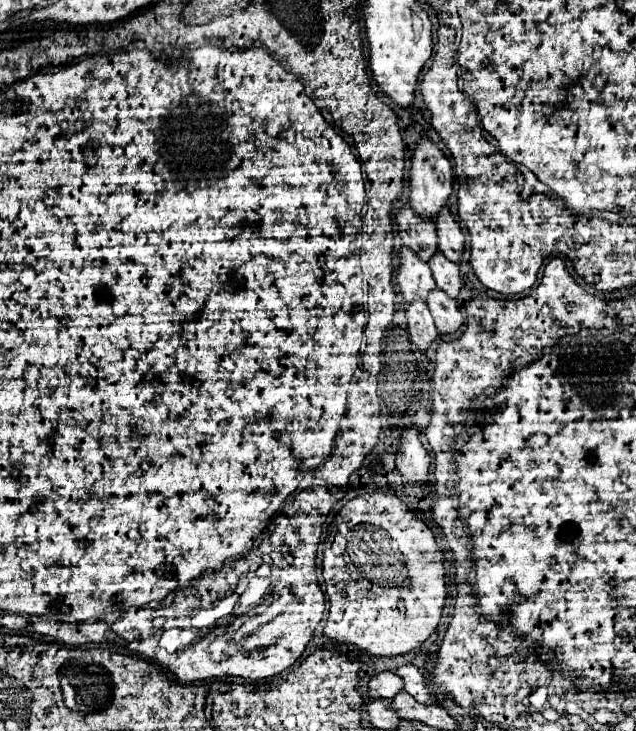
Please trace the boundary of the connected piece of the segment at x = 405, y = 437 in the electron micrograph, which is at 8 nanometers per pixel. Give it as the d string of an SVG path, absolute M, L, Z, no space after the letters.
M401 429L399 451L397 451L397 471L403 475L405 483L431 487L431 457L417 437L417 429Z

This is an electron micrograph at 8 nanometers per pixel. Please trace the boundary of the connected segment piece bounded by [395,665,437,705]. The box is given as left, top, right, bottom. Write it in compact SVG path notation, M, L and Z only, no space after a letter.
M415 665L399 667L395 669L395 673L405 681L405 691L409 691L409 695L413 695L419 703L425 703L425 705L437 703L437 693L427 685L425 677Z

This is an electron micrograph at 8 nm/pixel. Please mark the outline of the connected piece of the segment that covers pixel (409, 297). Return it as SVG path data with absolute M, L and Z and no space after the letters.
M407 247L401 249L399 259L401 259L401 263L399 263L397 283L401 287L405 303L413 303L417 299L425 301L427 295L435 289L435 279L429 271L429 265L425 261L421 261Z

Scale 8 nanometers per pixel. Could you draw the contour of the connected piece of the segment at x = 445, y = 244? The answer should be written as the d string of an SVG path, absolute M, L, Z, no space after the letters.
M445 209L441 213L441 219L437 219L437 237L439 237L439 251L449 261L459 263L461 255L465 251L465 237L449 209Z

